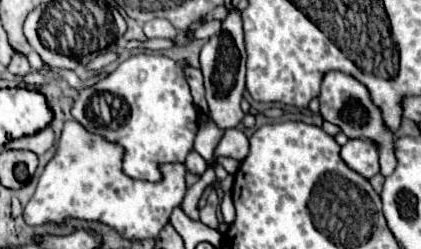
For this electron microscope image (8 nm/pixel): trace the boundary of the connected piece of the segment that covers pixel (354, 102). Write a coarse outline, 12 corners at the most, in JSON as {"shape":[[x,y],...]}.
{"shape":[[328,71],[320,115],[348,139],[378,147],[380,173],[396,169],[394,135],[368,89]]}

